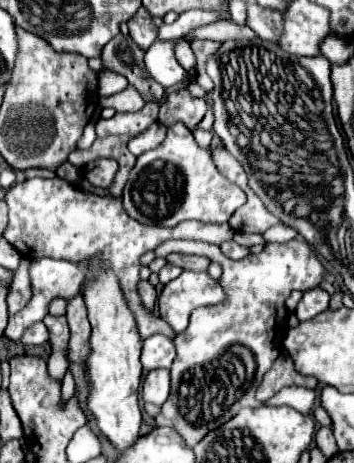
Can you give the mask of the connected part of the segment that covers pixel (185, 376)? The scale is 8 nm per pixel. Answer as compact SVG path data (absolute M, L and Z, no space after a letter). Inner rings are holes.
M304 239L266 243L262 253L240 261L228 259L218 245L202 241L168 240L158 247L160 257L175 252L204 255L218 261L224 271L220 283L228 293L224 303L192 311L190 325L186 331L176 335L176 359L170 367L172 391L156 417L156 425L176 427L184 441L194 447L208 431L214 429L214 419L218 419L218 423L226 423L242 407L258 407L254 395L264 373L280 355L280 341L288 329L288 311L284 307L286 297L294 289L308 291L318 287L328 277L328 271Z

